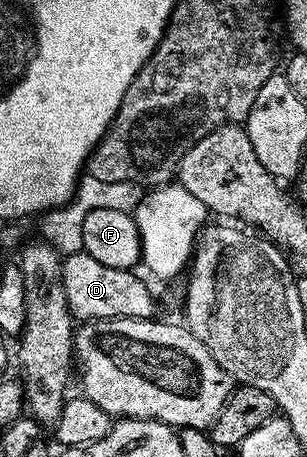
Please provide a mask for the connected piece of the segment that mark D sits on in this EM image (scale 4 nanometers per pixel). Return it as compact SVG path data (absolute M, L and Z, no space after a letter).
M85 252L69 254L62 259L63 292L72 315L79 320L97 318L146 318L154 319L155 298L151 290L135 275L134 269L109 268L101 260L93 260Z

